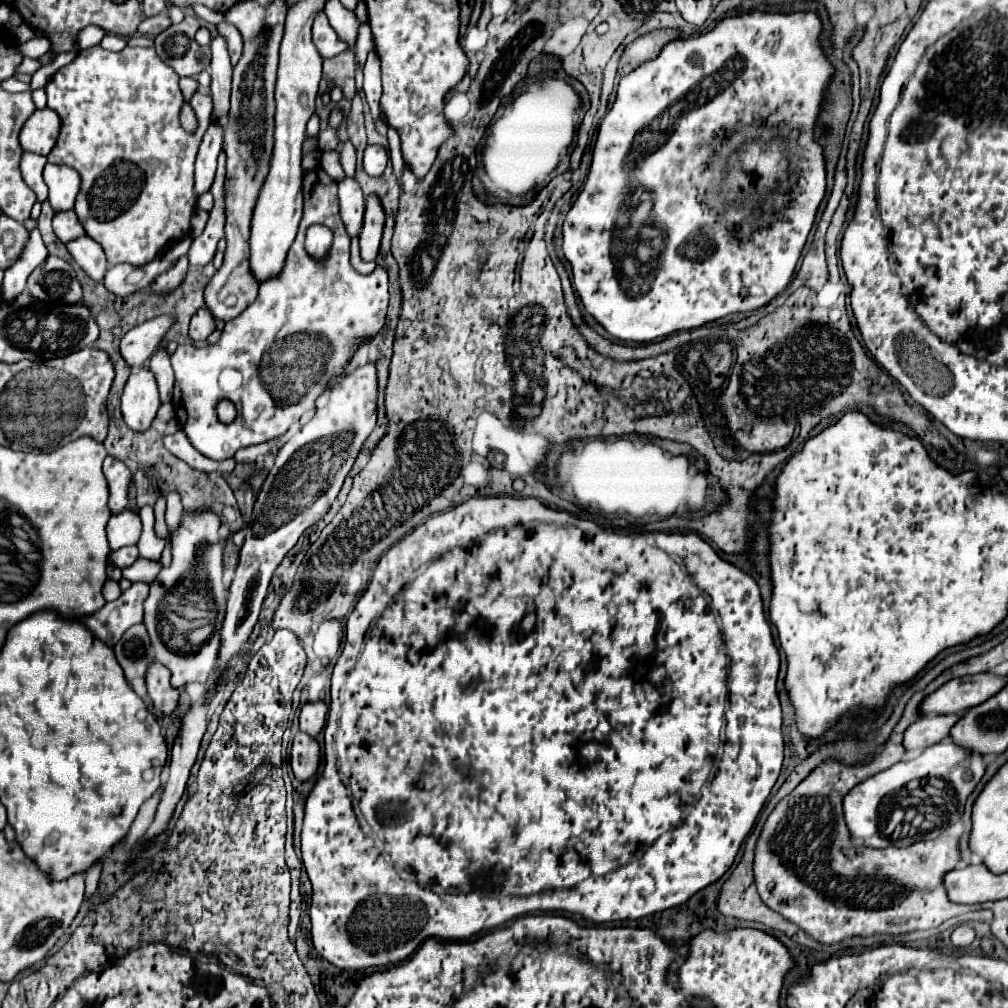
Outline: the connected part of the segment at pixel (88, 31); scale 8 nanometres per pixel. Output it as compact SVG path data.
M86 26L84 30L78 32L78 38L76 38L76 46L78 50L86 50L90 46L96 46L100 44L100 40L104 38L106 32L102 32L100 28L94 28L94 26Z

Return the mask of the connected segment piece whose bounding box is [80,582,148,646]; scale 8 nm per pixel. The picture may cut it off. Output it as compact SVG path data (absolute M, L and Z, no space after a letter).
M134 582L132 588L122 592L118 600L106 602L98 612L80 620L94 632L96 638L100 638L108 646L114 646L130 626L142 622L142 602L146 600L146 596L148 584Z

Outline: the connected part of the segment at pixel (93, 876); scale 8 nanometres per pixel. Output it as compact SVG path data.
M102 860L97 861L91 868L85 873L85 899L89 899L97 890L101 876L101 864Z

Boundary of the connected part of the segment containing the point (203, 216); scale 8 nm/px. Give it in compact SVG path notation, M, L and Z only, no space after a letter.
M200 208L195 209L191 219L191 234L193 237L198 236L203 232L206 222L208 222L208 218L210 218L210 212L206 212L206 210Z

